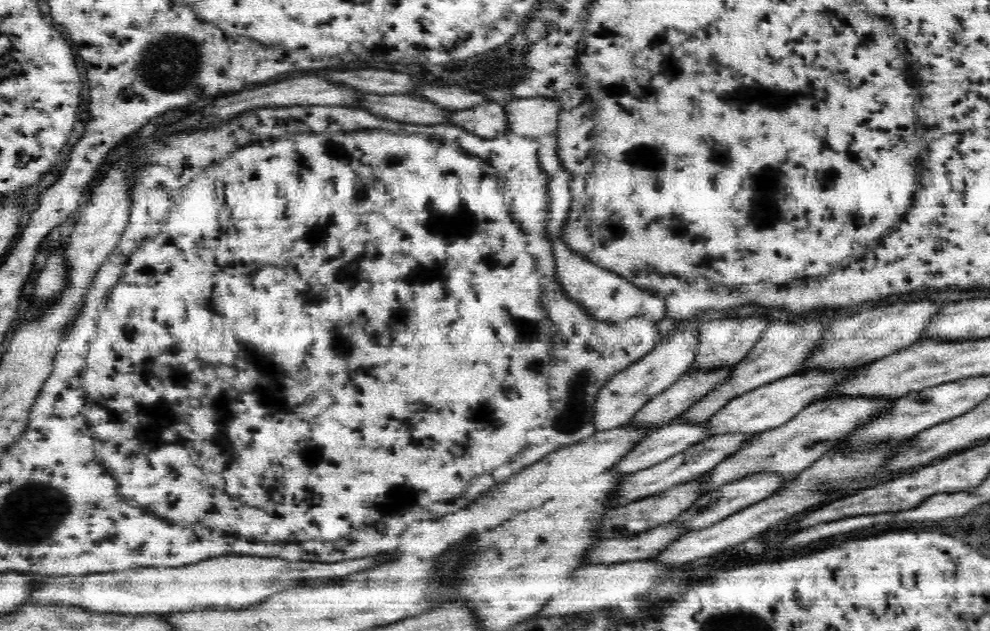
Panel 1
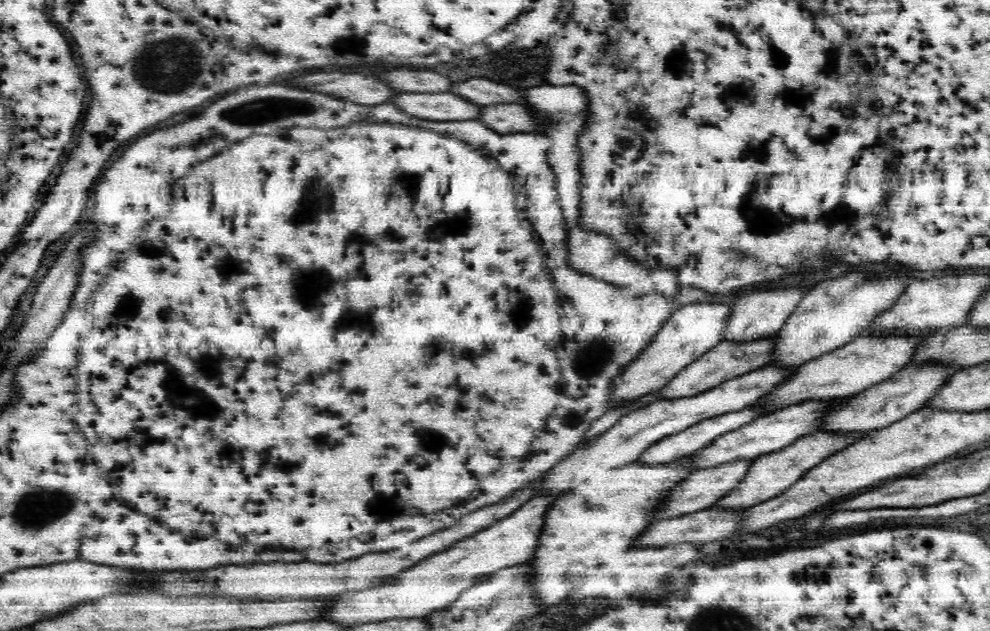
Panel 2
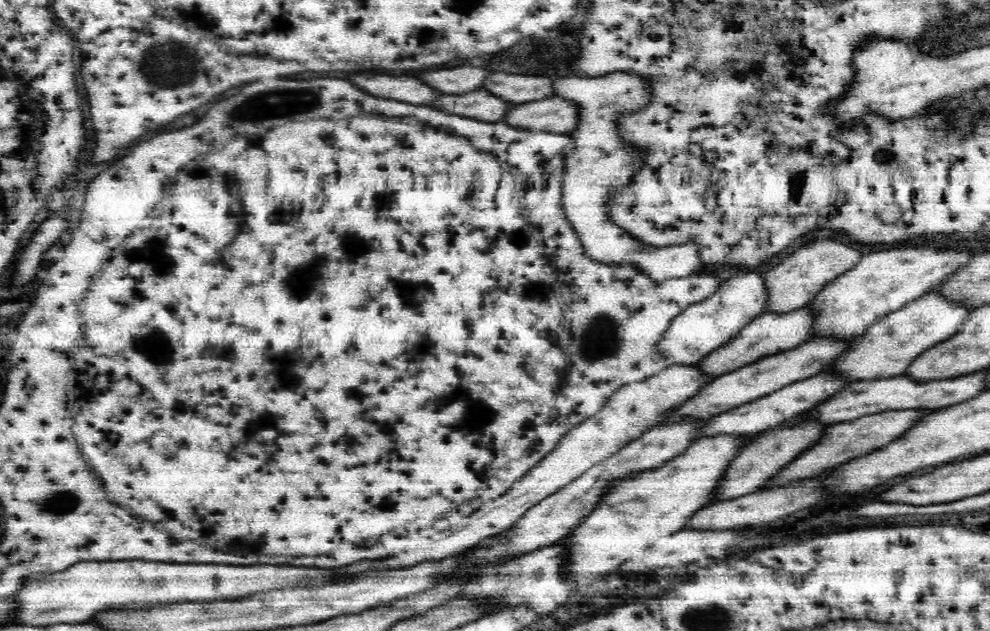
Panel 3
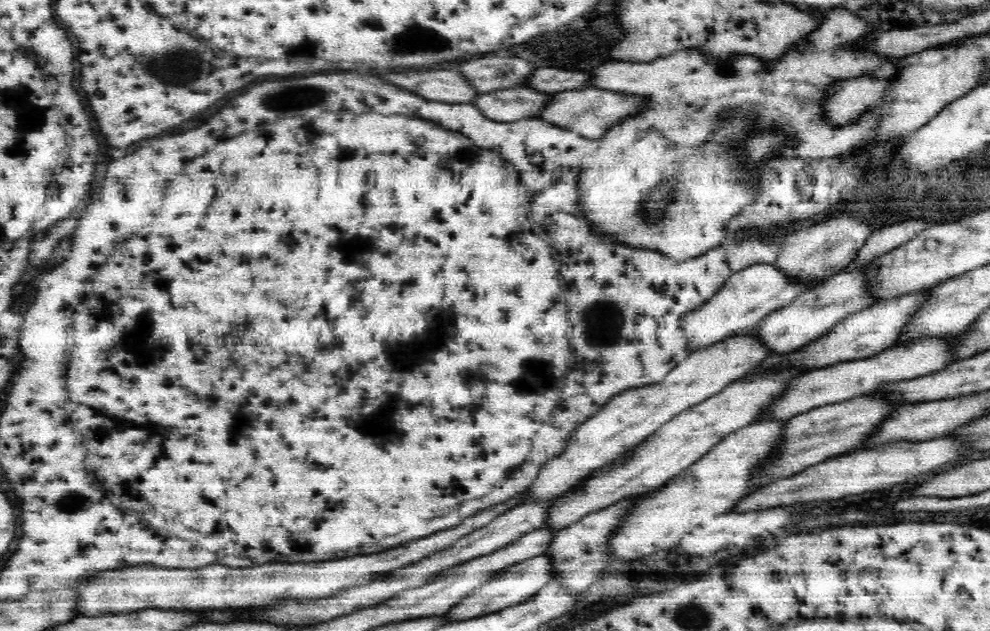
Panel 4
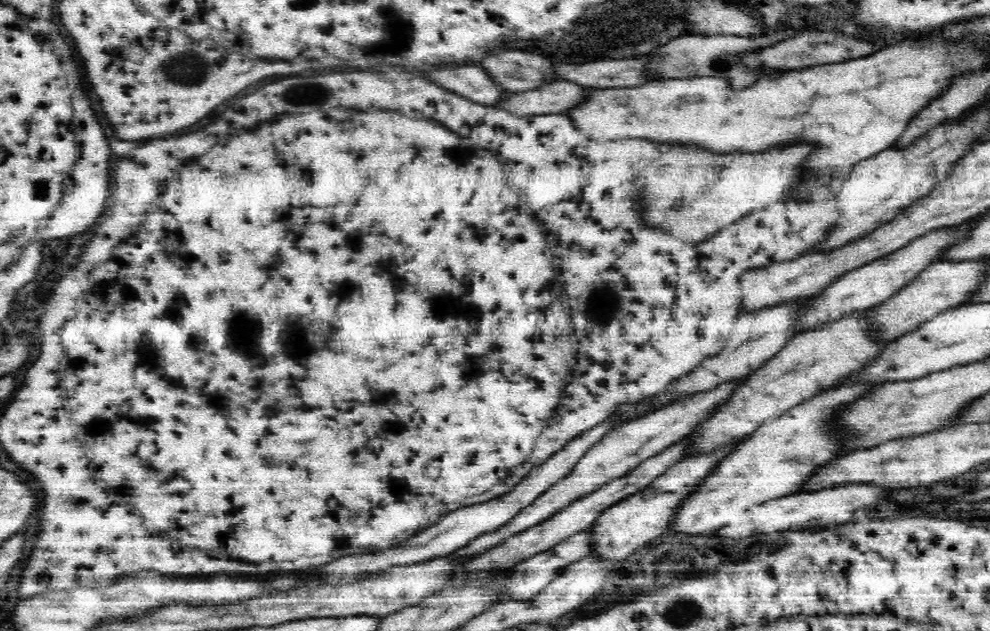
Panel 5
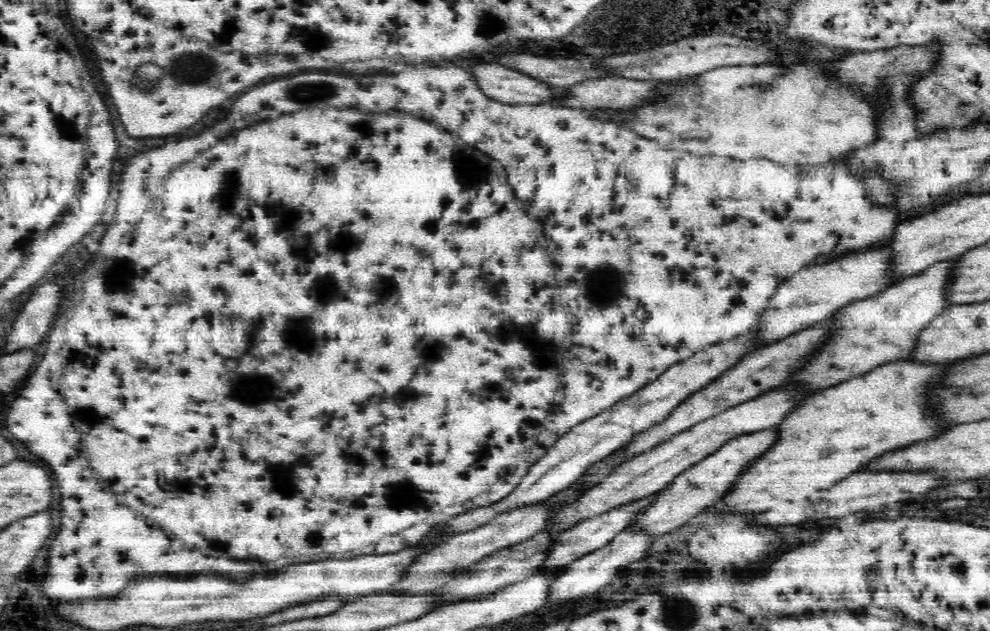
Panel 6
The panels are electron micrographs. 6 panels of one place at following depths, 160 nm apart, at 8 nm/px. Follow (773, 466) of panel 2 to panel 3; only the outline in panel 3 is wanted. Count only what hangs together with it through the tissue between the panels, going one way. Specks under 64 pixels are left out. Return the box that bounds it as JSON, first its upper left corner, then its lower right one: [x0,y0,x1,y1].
[760,409,930,489]

